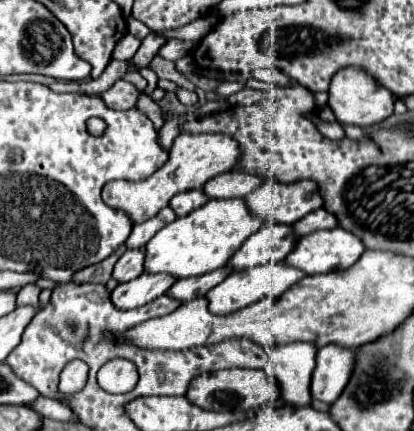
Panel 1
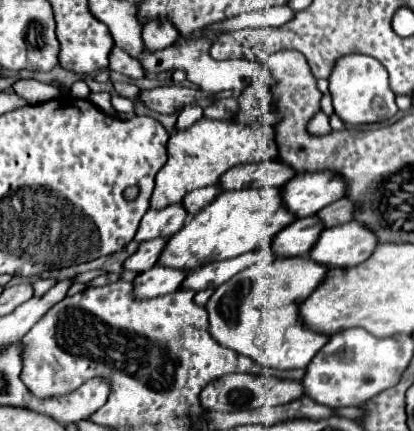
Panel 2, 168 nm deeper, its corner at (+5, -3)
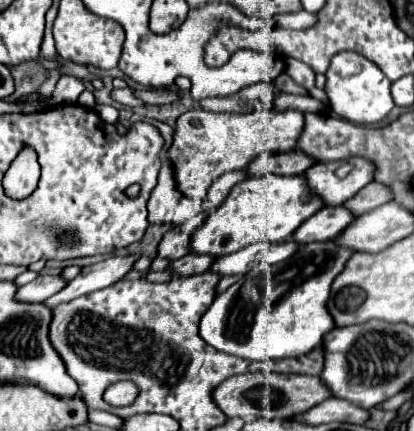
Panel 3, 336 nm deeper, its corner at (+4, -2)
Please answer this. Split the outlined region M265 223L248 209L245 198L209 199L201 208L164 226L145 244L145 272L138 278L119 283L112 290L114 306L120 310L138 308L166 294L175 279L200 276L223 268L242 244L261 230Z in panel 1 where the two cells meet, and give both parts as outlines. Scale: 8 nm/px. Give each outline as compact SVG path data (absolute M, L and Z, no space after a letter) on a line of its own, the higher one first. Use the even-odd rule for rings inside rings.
M245 198L209 199L201 208L164 226L145 244L145 271L182 279L223 268L242 244L261 230L265 223L248 209Z
M145 271L138 278L119 283L111 292L111 300L116 308L131 310L163 296L174 283L174 276Z

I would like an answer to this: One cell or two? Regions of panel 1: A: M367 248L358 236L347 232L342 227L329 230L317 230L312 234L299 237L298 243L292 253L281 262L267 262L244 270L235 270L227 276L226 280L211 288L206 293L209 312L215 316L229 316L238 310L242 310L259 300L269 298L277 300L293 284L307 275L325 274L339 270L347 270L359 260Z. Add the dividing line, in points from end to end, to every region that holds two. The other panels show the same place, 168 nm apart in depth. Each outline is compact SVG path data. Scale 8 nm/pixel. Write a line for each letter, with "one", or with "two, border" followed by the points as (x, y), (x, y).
A: two, border (282, 262), (297, 267), (307, 274)

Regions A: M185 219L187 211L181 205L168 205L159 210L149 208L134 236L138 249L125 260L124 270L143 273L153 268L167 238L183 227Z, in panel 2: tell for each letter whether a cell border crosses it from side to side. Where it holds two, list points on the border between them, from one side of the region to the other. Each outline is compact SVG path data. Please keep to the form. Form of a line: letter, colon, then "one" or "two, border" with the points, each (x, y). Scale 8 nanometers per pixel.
A: two, border (166, 238), (150, 238), (142, 240), (138, 244)

